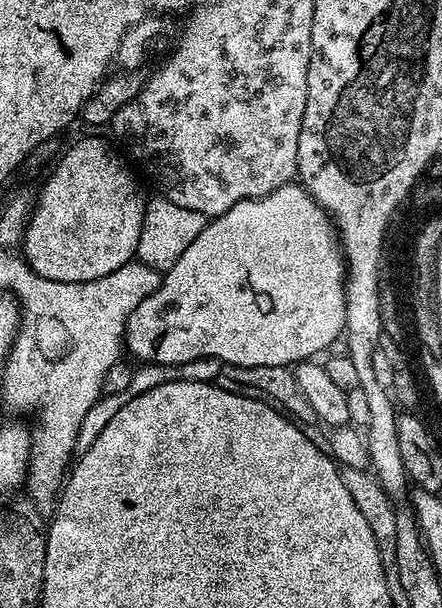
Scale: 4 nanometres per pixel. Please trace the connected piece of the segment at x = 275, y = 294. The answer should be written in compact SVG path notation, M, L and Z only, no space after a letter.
M293 181L284 187L272 191L261 199L247 199L238 201L226 213L209 218L204 228L186 251L174 261L171 268L165 270L162 275L160 288L134 313L130 313L128 324L124 330L124 347L140 359L141 364L156 364L162 367L179 368L179 363L192 363L195 359L221 359L221 364L230 367L257 367L258 365L278 365L288 367L302 363L313 358L315 351L327 352L329 345L335 339L341 338L344 331L344 318L346 317L346 301L344 300L344 285L346 282L346 264L342 254L341 244L334 234L334 223L327 211L308 194L308 190L299 182Z

